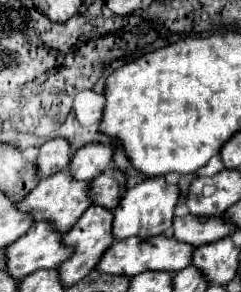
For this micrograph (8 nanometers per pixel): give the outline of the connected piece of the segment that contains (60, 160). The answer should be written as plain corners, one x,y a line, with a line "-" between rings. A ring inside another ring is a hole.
65,139
45,141
39,147
39,155
35,159
39,179
49,177
57,171
63,171
69,161
71,161
71,149
69,149
69,143

